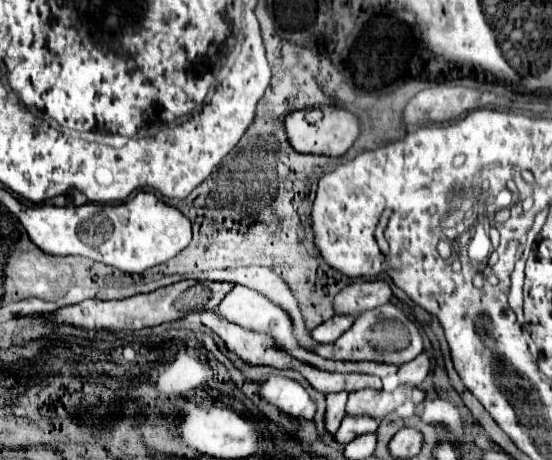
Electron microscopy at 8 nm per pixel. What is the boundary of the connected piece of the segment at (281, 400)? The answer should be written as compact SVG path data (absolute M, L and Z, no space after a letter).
M271 375L265 383L261 383L259 397L291 417L313 419L315 415L315 403L307 395L307 391L289 377Z

